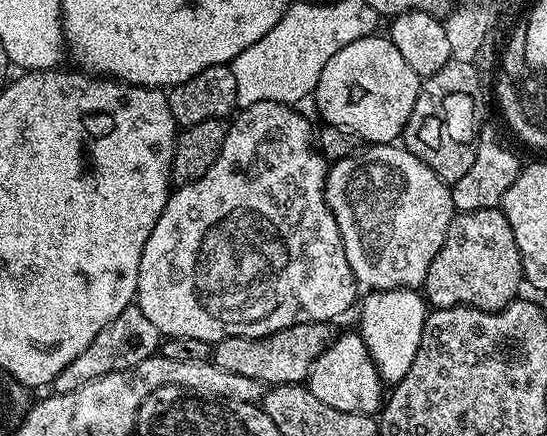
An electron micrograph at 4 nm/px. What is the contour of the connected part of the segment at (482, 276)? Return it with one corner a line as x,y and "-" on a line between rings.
494,208
453,216
446,239
426,271
422,293
427,304
438,309
469,305
494,313
517,300
516,292
524,284
524,268
514,231
504,212

